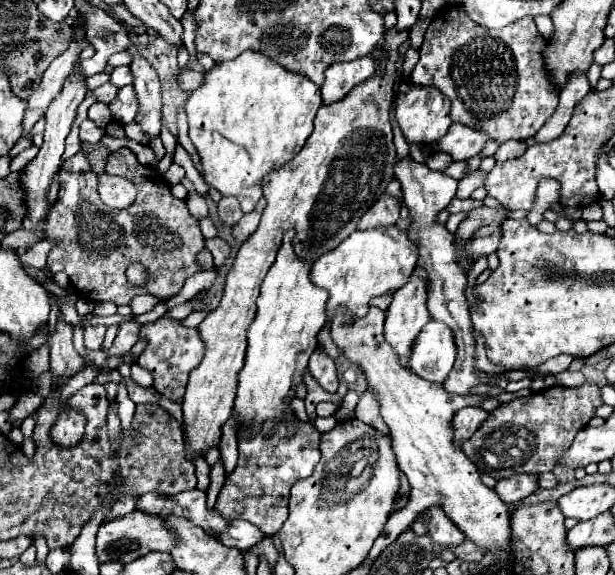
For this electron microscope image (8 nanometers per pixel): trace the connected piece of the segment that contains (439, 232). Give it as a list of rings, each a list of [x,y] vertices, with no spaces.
[[[397,157],[393,171],[395,171],[395,179],[401,183],[403,201],[409,207],[411,217],[413,217],[409,233],[411,233],[411,237],[415,237],[415,241],[419,241],[419,265],[429,273],[427,307],[429,307],[431,319],[449,325],[453,329],[455,343],[457,343],[457,359],[455,359],[453,371],[445,379],[443,387],[449,393],[467,395],[473,385],[487,383],[487,379],[483,379],[483,377],[499,377],[499,375],[487,375],[475,367],[473,325],[471,325],[469,307],[467,307],[467,299],[465,299],[467,277],[465,277],[463,269],[459,269],[459,265],[455,265],[455,245],[453,245],[455,237],[453,237],[453,233],[449,233],[447,227],[435,223],[435,215],[439,211],[443,211],[449,205],[449,201],[455,197],[457,179],[451,179],[451,177],[443,175],[441,171],[431,171],[431,169],[427,169],[427,165],[417,163],[411,157],[405,157],[405,159]]]

